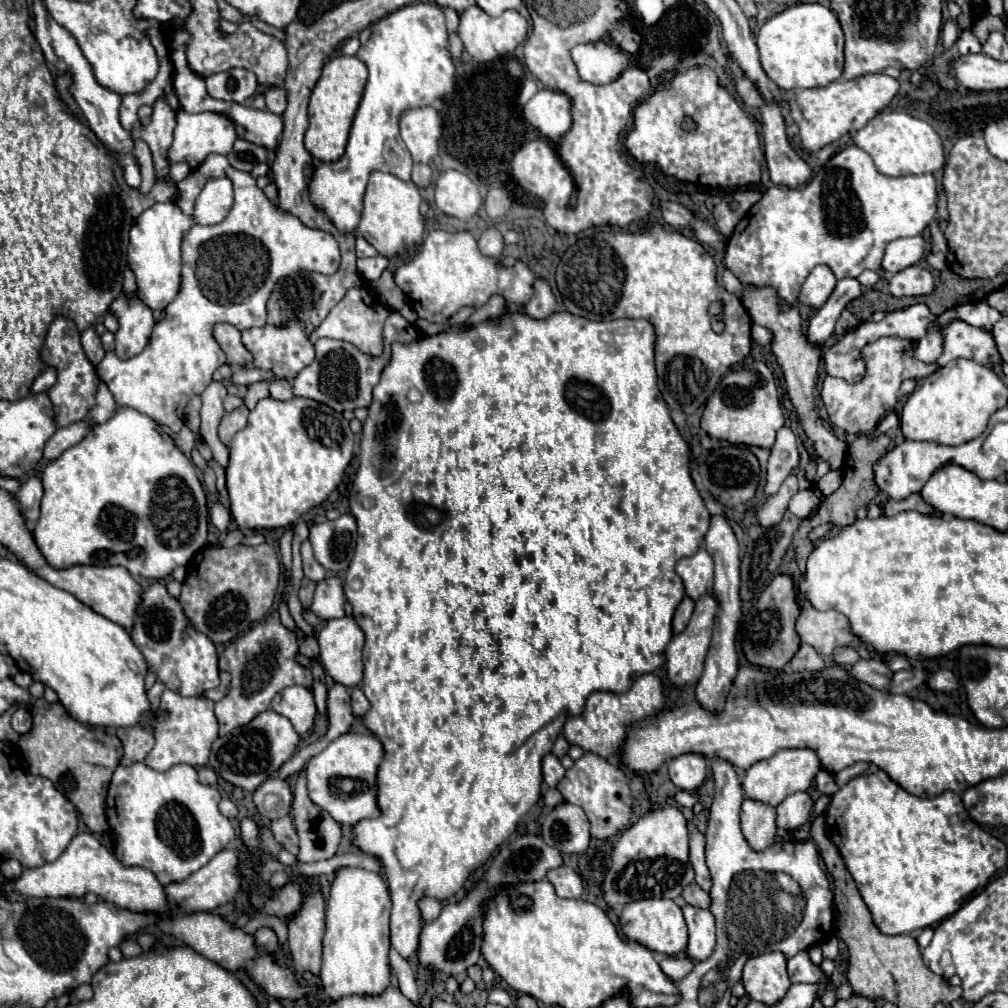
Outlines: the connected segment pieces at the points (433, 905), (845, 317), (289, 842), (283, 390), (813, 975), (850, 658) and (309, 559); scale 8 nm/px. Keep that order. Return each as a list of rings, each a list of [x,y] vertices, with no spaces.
[[[421,898],[419,900],[419,910],[421,910],[423,920],[425,922],[431,922],[431,920],[435,920],[439,916],[441,904],[437,900],[433,900],[433,898]]]
[[[843,310],[841,318],[839,318],[837,326],[835,326],[835,334],[845,334],[847,330],[851,330],[851,328],[859,326],[859,322],[861,322],[861,320],[859,320],[855,314],[851,314],[849,310]]]
[[[283,816],[279,820],[273,820],[271,822],[271,832],[273,832],[275,840],[285,850],[289,850],[291,854],[297,854],[297,850],[299,850],[297,848],[297,842],[299,842],[299,838],[297,838],[297,832],[295,832],[295,826],[293,826],[291,816]]]
[[[275,378],[269,382],[269,390],[271,390],[271,398],[275,398],[275,400],[291,400],[295,396],[289,380]]]
[[[799,952],[787,960],[787,974],[793,984],[815,984],[823,980],[821,968],[811,964],[807,952]]]
[[[841,646],[841,648],[835,648],[835,652],[831,654],[831,658],[833,658],[835,664],[851,666],[851,664],[855,664],[855,662],[859,660],[859,654],[857,654],[857,650],[851,648],[851,646]]]
[[[305,540],[305,542],[301,544],[301,558],[303,558],[303,572],[305,572],[305,576],[307,576],[309,580],[319,582],[319,580],[325,580],[325,578],[335,576],[335,572],[327,572],[327,568],[323,568],[323,566],[315,560],[315,556],[313,556],[313,552],[311,552],[311,542],[309,542],[309,540]]]

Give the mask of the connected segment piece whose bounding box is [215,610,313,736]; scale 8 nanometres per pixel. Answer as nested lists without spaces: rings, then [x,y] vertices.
[[[277,610],[271,612],[265,620],[255,622],[247,634],[231,640],[225,646],[225,650],[219,656],[219,670],[227,670],[231,674],[231,682],[227,694],[219,702],[215,702],[219,736],[243,724],[249,724],[257,714],[265,712],[279,690],[293,684],[311,688],[313,684],[311,670],[297,662],[297,654],[299,654],[297,638],[289,628],[283,626]]]

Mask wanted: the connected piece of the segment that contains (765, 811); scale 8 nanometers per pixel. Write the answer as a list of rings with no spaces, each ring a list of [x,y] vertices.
[[[749,798],[743,800],[741,830],[753,850],[763,852],[767,846],[775,842],[775,836],[777,836],[775,818],[777,818],[775,808],[761,802],[753,802]]]

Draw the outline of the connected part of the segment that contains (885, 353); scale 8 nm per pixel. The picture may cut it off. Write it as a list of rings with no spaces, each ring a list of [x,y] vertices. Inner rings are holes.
[[[881,338],[873,344],[863,348],[863,358],[867,364],[867,372],[863,380],[857,384],[847,384],[841,378],[825,378],[821,388],[821,400],[827,408],[829,420],[845,430],[847,434],[871,434],[881,418],[885,418],[891,410],[895,410],[897,402],[901,400],[901,384],[903,380],[921,380],[937,372],[937,364],[925,364],[913,358],[911,342],[899,338]]]

